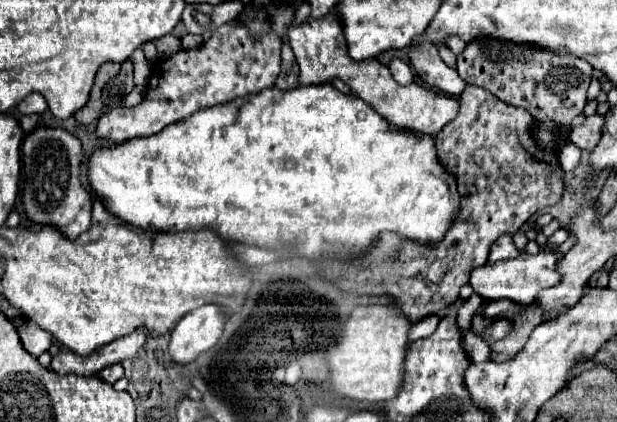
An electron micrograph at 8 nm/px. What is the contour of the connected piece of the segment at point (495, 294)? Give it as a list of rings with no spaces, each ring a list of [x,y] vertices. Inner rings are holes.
[[[566,239],[560,247],[546,249],[538,255],[522,253],[520,257],[508,259],[508,261],[502,261],[502,263],[486,263],[486,265],[472,271],[470,287],[484,301],[510,299],[510,301],[516,301],[516,303],[522,303],[522,305],[530,305],[534,301],[534,297],[538,295],[538,291],[554,287],[560,281],[560,273],[556,271],[556,265],[562,259],[564,251],[568,251],[568,249],[570,249],[570,239]]]

